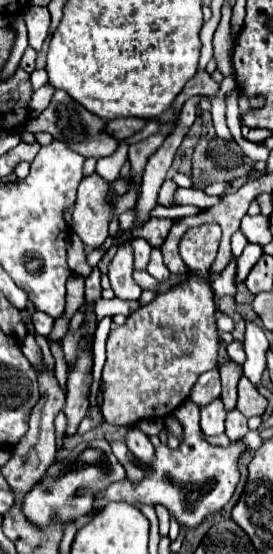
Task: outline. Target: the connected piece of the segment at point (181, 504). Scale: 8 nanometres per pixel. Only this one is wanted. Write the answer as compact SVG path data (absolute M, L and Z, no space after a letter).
M186 400L180 404L174 414L178 416L180 424L184 426L184 442L178 450L170 450L168 446L158 446L158 458L150 464L152 472L146 472L146 478L140 484L132 484L128 480L116 482L110 486L110 490L104 490L98 494L98 498L104 498L106 502L98 502L96 510L100 510L104 504L112 500L124 500L130 504L146 502L146 504L164 504L182 526L196 528L204 516L210 512L220 510L230 496L234 494L234 488L240 480L238 472L238 456L244 452L242 442L232 442L228 448L210 446L200 436L200 412L194 402Z

